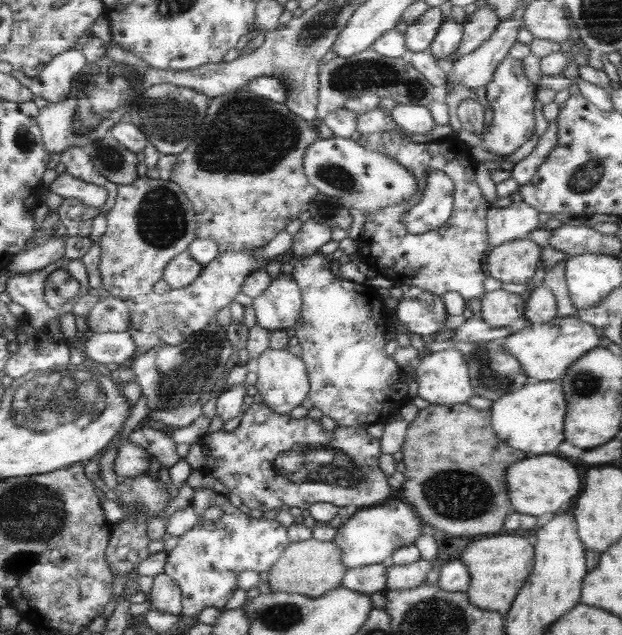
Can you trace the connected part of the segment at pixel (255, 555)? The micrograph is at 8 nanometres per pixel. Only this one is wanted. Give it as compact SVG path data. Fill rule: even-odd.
M195 487L190 505L198 511L200 520L193 529L181 535L177 545L167 553L164 572L175 579L182 589L182 614L198 618L207 608L225 608L233 593L239 589L237 577L241 571L248 569L269 573L292 539L289 527L283 527L276 520L250 517L243 507L235 507L227 495L211 488ZM212 505L220 505L224 509L221 520L214 522L205 517L205 512Z

